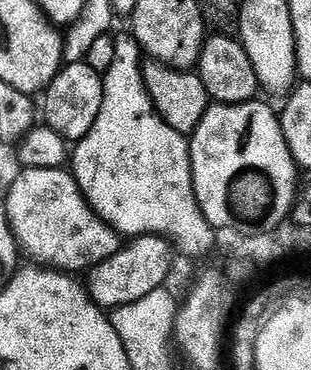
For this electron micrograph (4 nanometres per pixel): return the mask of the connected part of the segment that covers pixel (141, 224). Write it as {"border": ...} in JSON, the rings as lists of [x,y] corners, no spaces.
{"border":[[[132,33],[116,35],[115,60],[103,77],[103,104],[98,119],[85,138],[71,150],[73,179],[96,214],[118,235],[134,238],[156,234],[166,237],[180,255],[205,255],[214,246],[217,234],[197,204],[189,143],[186,135],[175,132],[175,128],[167,125],[153,107],[143,80],[143,51]]]}

